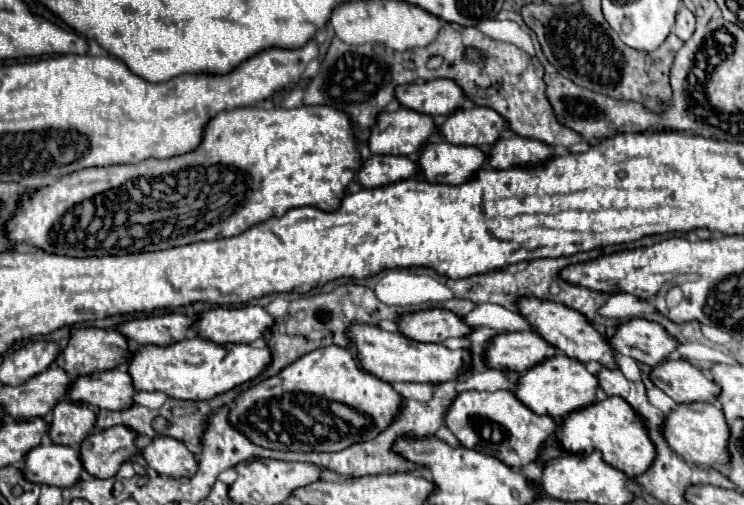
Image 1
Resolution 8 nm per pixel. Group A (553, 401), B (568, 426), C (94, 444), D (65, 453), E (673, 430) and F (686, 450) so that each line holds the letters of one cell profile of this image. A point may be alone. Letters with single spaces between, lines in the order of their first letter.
A
B
C
D
E F

